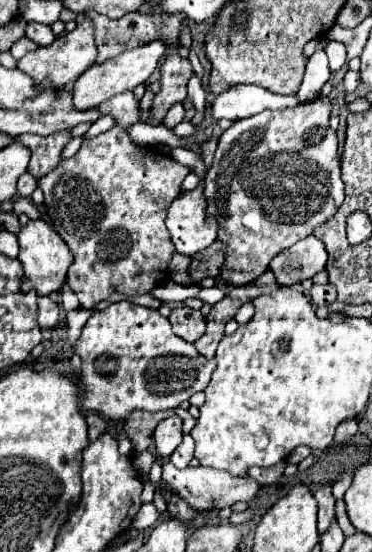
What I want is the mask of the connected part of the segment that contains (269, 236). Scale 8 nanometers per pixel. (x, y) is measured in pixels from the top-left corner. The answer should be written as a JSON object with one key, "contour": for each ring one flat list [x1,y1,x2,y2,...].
{"contour":[[318,96,316,100,312,102,304,102,304,104,298,104,296,108,284,108,284,110,264,110,256,116,248,116,244,120,236,120,228,130,222,132,220,140,218,140,218,148,214,152,214,160,212,160,212,166,210,170,206,172,206,178,204,178,204,198,208,202,208,218,214,218,218,222,218,240,224,244,224,264,222,264,222,270,220,270,220,278,228,284,236,284,236,286,244,286,244,284,250,284,252,280,256,280,266,268,268,264,272,262,272,258,290,248,292,244,296,244,298,240,306,238,312,234,312,230,322,224,324,220,328,220,332,216,332,212,336,212,336,208,342,204,344,200,344,182,340,180,340,162,338,162,338,138,336,138,336,132,330,128,328,124,330,120,330,100,326,96]]}

